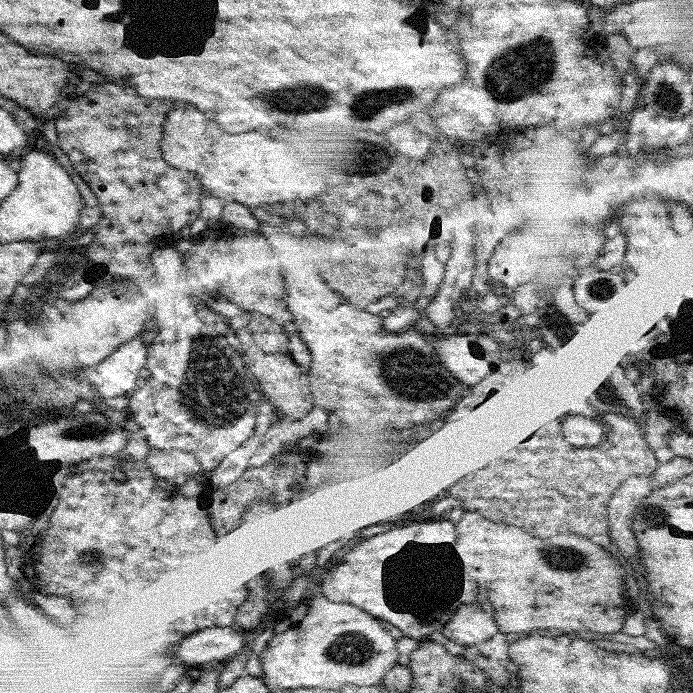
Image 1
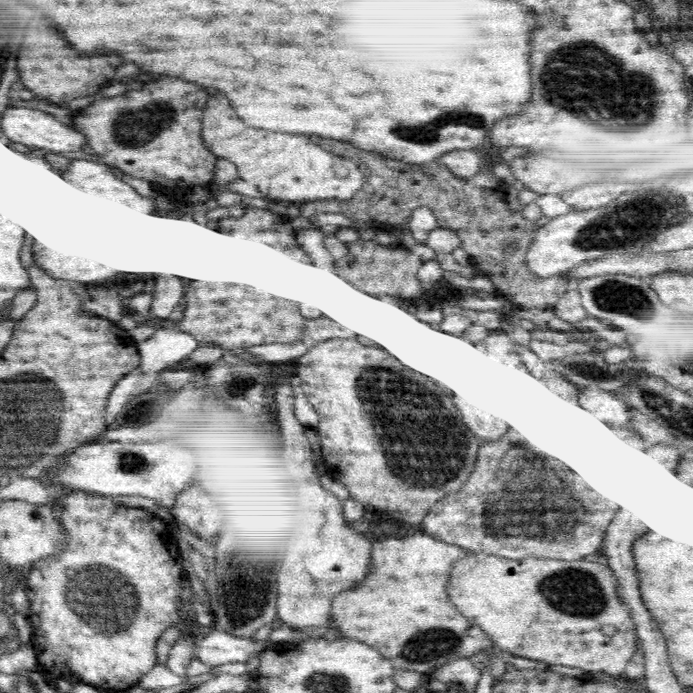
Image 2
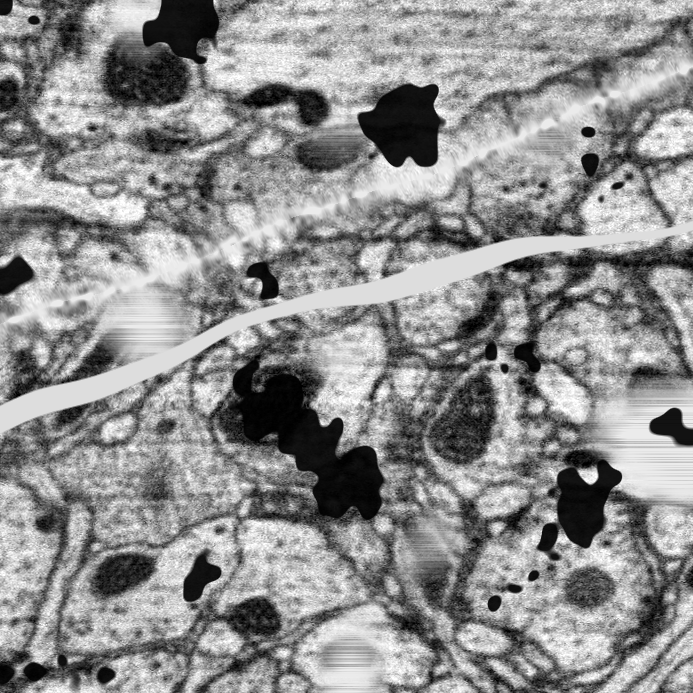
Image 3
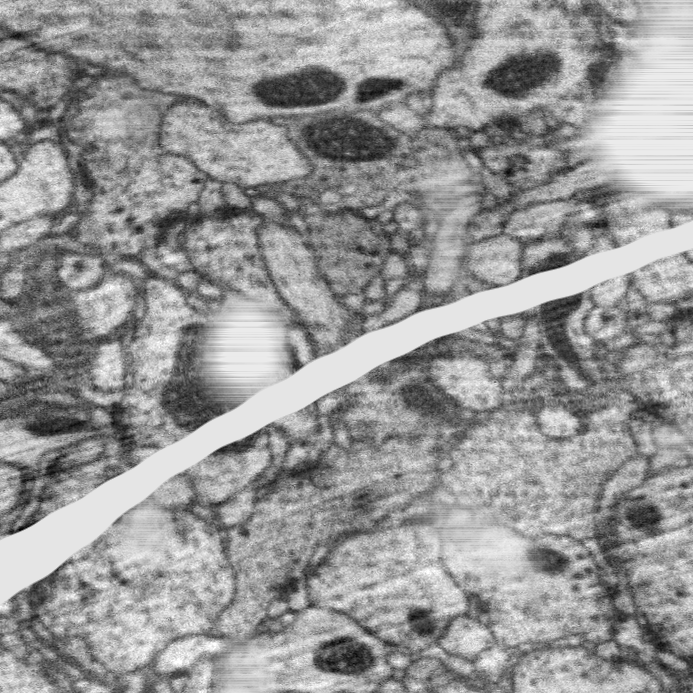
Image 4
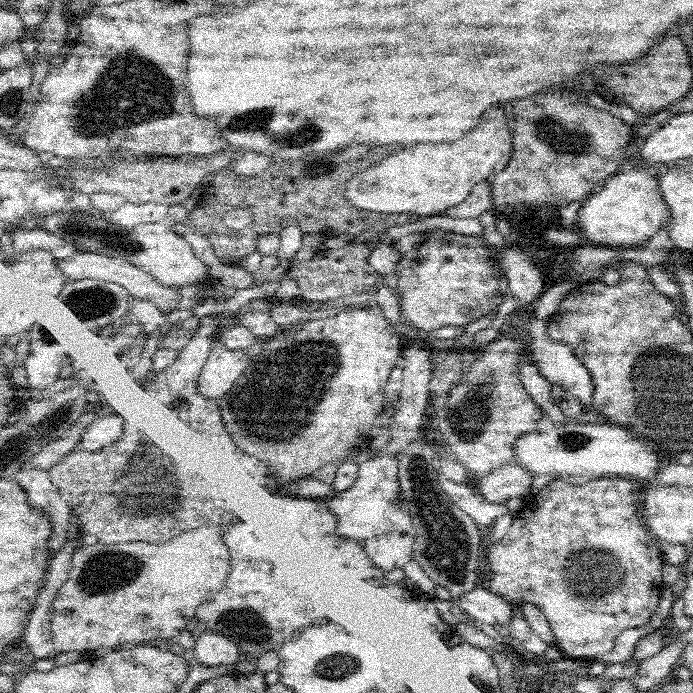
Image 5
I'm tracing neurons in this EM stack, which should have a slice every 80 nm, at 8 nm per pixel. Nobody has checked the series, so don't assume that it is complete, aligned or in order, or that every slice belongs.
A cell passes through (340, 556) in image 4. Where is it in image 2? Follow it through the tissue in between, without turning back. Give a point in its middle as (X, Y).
(402, 608)

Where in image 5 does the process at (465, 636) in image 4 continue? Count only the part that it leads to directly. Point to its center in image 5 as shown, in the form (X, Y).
(212, 648)

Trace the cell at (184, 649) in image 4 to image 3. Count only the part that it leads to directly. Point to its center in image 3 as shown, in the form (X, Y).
(476, 638)

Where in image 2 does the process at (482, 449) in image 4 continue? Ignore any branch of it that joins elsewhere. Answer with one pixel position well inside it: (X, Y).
(523, 503)

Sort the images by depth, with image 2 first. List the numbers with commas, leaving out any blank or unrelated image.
2, 5, 3, 1, 4

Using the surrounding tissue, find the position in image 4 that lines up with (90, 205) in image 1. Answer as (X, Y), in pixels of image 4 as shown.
(93, 192)

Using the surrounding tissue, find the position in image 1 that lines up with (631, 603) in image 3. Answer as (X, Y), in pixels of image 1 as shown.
(55, 577)

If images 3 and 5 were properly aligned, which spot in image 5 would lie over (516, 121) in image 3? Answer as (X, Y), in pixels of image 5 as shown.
(518, 125)

